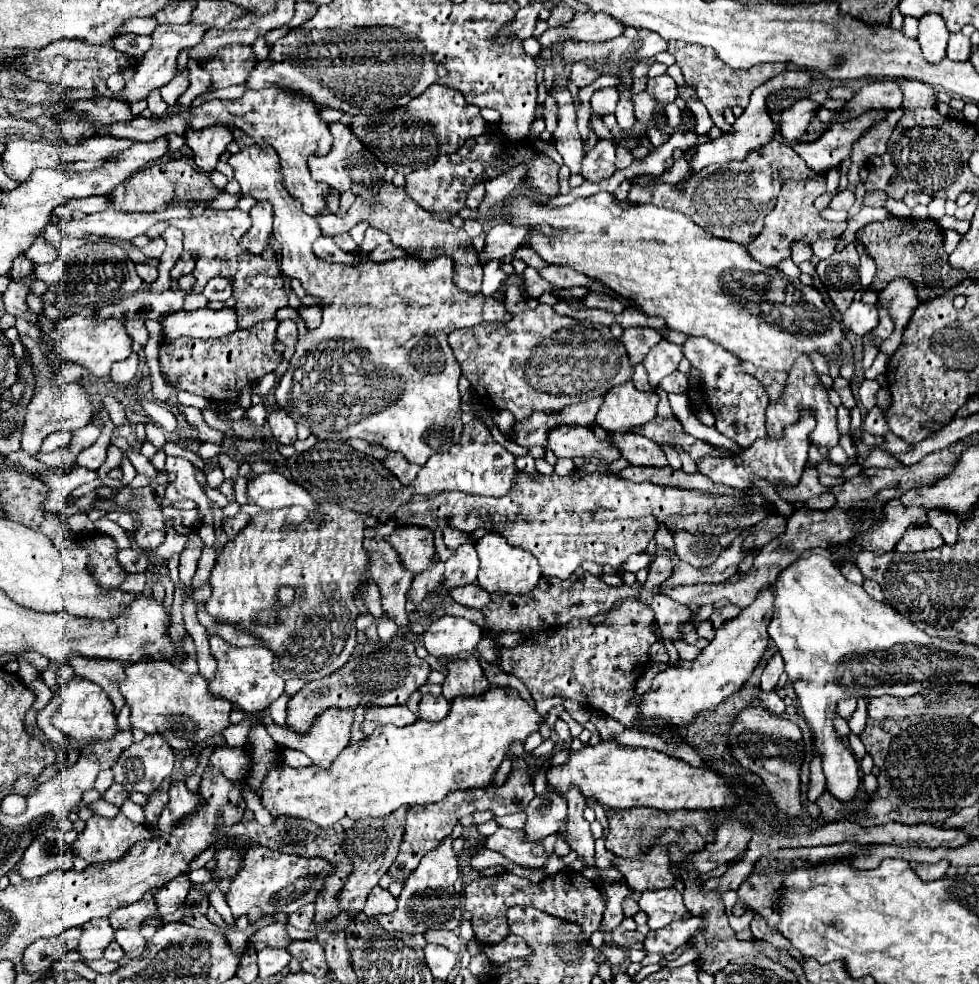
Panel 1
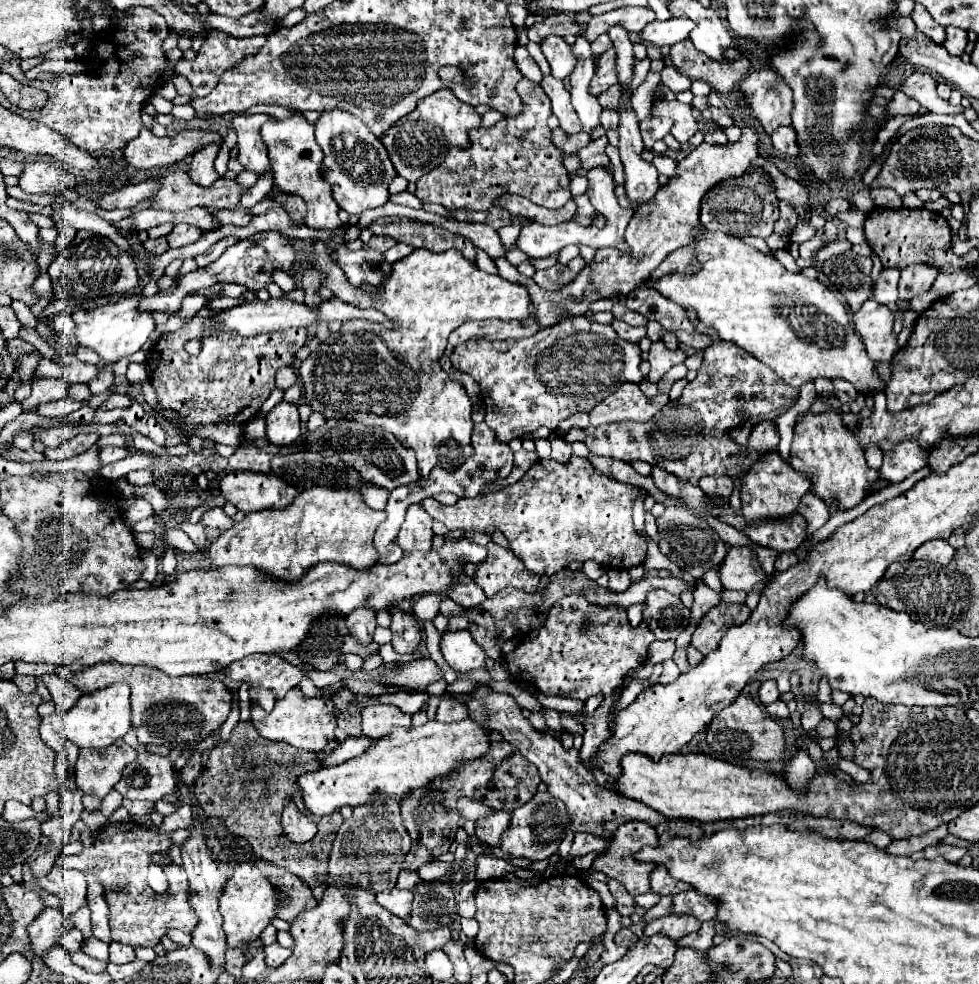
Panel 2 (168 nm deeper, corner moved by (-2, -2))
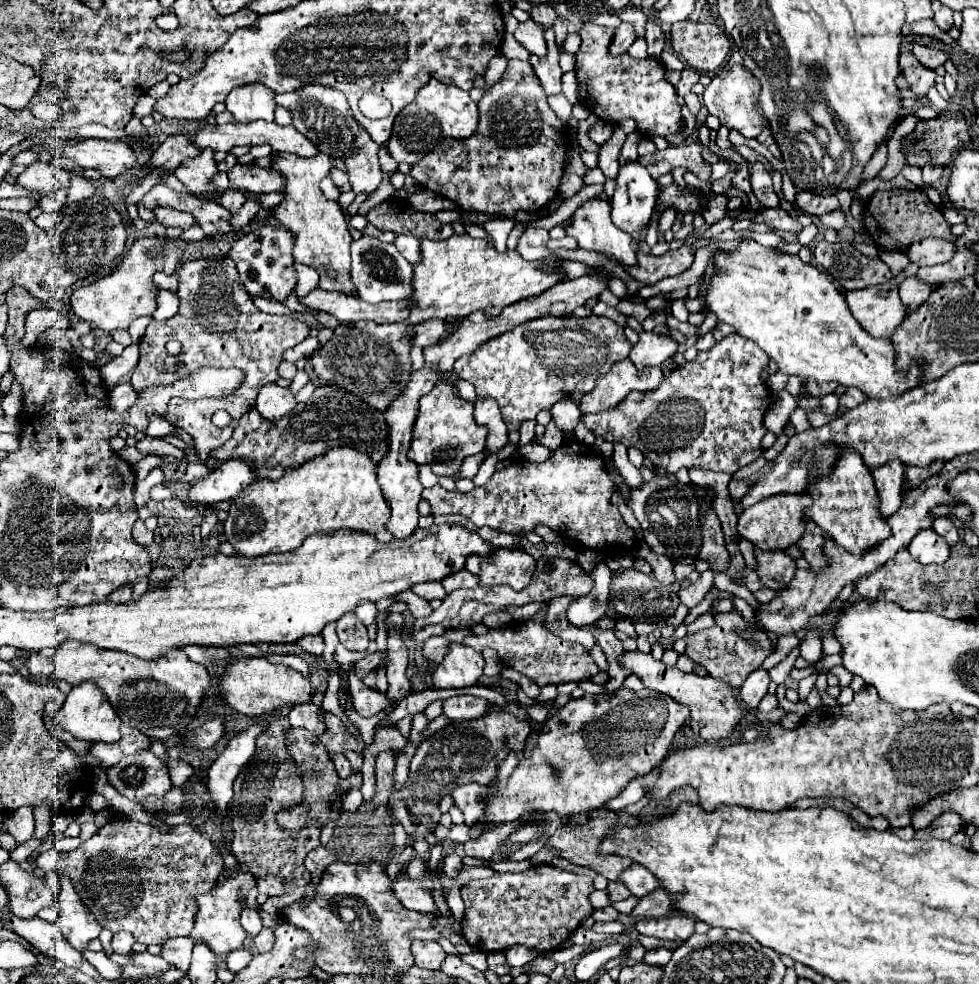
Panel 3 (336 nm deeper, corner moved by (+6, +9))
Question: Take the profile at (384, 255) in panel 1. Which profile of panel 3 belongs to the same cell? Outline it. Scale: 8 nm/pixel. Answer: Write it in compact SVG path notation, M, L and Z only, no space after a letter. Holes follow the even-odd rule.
M397 235L393 245L397 247L397 251L409 261L409 263L417 263L421 259L419 255L419 239L411 237L411 235Z

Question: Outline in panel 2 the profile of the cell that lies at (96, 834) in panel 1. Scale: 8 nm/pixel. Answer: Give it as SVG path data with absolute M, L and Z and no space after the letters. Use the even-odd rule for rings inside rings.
M137 822L108 823L93 842L93 848L83 848L81 854L56 858L55 865L75 868L81 872L91 872L97 876L105 890L105 900L109 908L109 928L111 938L129 946L149 946L155 948L171 928L179 928L191 934L199 924L199 918L191 906L189 884L183 868L169 864L163 872L169 876L169 888L165 894L157 894L147 884L147 868L153 854L169 856L171 844L185 844L189 838L187 830L173 830L169 834L155 834Z

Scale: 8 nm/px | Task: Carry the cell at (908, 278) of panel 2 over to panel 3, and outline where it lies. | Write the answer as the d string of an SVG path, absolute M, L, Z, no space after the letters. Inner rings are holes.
M921 239L905 251L909 261L917 263L919 267L945 263L953 257L953 253L955 253L955 245L945 239Z

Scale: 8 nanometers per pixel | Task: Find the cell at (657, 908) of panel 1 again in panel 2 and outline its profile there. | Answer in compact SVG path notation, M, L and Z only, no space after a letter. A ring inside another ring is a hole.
M663 916L663 918L645 926L645 936L665 934L673 942L677 942L683 936L697 932L699 928L701 928L701 922L693 920L693 916Z

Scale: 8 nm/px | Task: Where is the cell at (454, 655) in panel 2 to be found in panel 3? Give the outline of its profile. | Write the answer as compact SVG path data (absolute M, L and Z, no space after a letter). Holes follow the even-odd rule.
M449 643L449 651L445 659L439 663L439 667L433 673L433 683L439 689L447 687L469 687L475 685L475 681L483 675L485 659L479 651L467 647Z

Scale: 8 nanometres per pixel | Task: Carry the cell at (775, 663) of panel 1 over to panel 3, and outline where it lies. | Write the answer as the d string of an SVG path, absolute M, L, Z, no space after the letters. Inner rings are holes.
M765 669L753 671L753 673L745 679L745 683L741 685L741 689L739 689L739 699L741 699L745 705L757 709L759 701L767 695L769 683L771 683L771 679L769 679L769 673L767 673Z

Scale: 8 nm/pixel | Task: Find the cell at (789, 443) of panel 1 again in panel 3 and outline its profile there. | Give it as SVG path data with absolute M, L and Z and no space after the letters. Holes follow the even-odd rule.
M777 493L777 497L767 497L757 505L741 511L737 521L737 531L741 537L749 539L759 549L787 549L803 533L803 509L811 505L811 493Z

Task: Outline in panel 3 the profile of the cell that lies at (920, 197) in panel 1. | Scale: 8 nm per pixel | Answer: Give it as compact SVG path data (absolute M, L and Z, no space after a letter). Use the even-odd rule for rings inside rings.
M926 165L922 169L922 181L926 184L931 184L943 176L943 167L933 167L933 165Z

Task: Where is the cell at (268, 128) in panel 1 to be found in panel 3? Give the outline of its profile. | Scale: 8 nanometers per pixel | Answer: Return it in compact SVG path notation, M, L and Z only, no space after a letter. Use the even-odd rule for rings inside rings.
M277 153L277 157L271 161L271 169L281 173L281 177L285 179L283 201L275 207L275 219L281 223L281 227L291 231L295 237L295 247L293 247L295 261L319 271L321 289L355 295L355 287L349 281L349 265L351 265L349 245L353 241L349 235L349 225L337 201L327 199L319 187L321 179L327 177L331 169L331 157L325 153L319 153L317 157L305 159L293 153L283 153L283 155ZM327 269L337 271L337 279L327 277L325 275Z

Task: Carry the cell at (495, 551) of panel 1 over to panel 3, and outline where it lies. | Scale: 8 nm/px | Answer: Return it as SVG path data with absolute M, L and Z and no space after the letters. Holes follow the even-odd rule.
M495 547L493 553L481 557L481 555L469 555L467 557L467 571L479 577L479 585L511 585L515 591L521 591L529 585L531 575L535 573L535 559L519 549L505 549L505 547Z

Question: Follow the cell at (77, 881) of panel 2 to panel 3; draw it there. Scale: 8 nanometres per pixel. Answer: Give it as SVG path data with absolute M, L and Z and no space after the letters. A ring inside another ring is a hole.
M61 877L61 891L55 907L58 911L57 927L75 949L83 951L91 939L99 937L101 925L95 921L89 907L85 907L69 877Z

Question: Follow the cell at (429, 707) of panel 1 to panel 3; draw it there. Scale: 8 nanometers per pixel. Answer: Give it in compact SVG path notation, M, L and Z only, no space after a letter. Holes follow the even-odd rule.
M455 695L443 701L443 715L447 715L449 719L477 719L481 715L485 715L489 701L487 699L479 699L473 695Z

